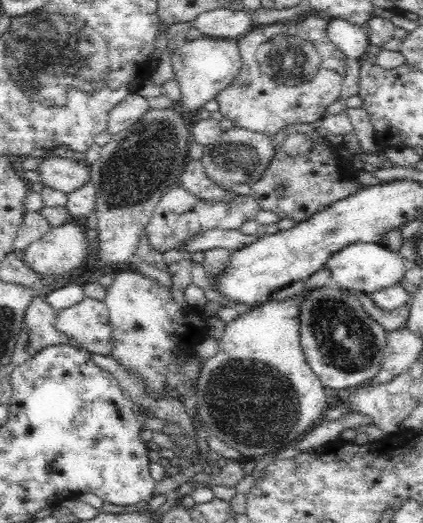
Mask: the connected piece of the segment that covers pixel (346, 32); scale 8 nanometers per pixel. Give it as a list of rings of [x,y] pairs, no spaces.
[[[330,18],[327,35],[331,43],[335,43],[347,59],[359,60],[370,45],[366,30],[354,26],[347,20]]]

